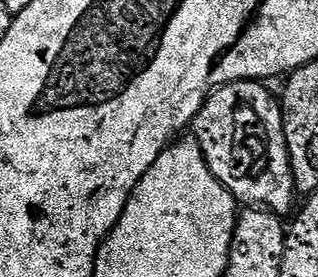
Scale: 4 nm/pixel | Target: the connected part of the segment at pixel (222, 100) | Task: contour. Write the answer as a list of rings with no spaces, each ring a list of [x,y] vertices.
[[[257,80],[228,82],[226,86],[214,90],[203,108],[199,108],[199,112],[193,117],[191,133],[203,152],[209,171],[233,193],[238,203],[249,208],[264,208],[278,216],[285,216],[289,209],[294,209],[293,198],[295,199],[297,194],[297,186],[293,182],[293,169],[289,163],[281,103],[275,94],[273,98],[272,92],[265,86],[268,85]]]

